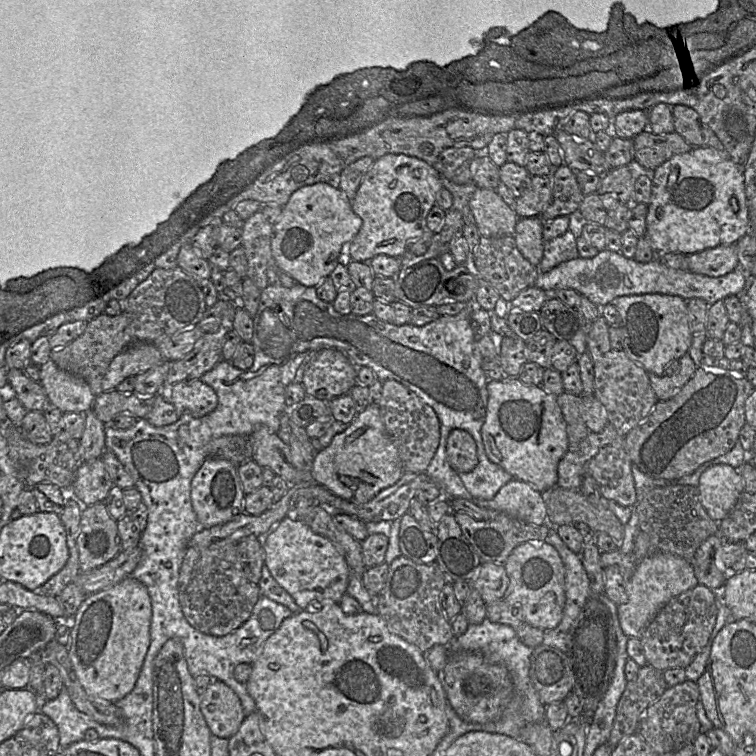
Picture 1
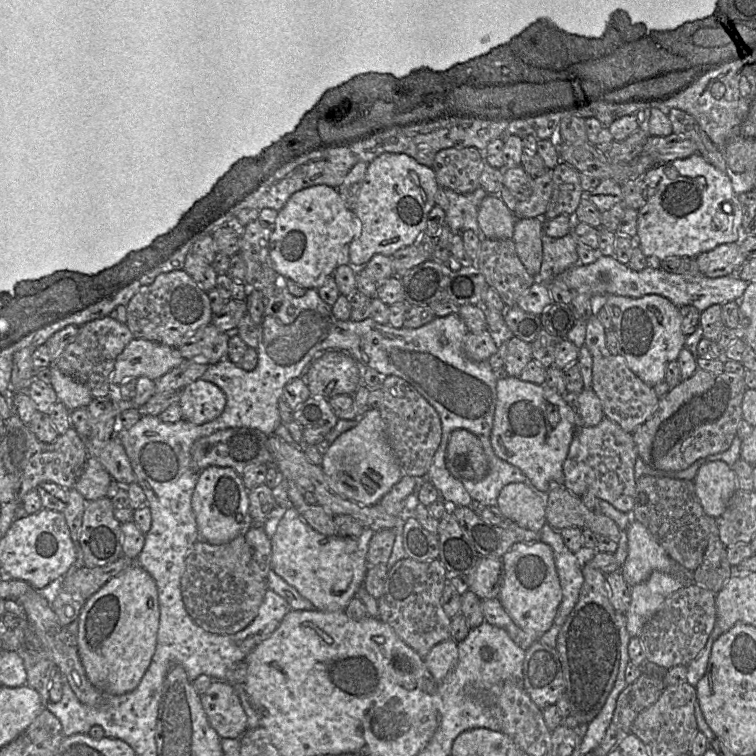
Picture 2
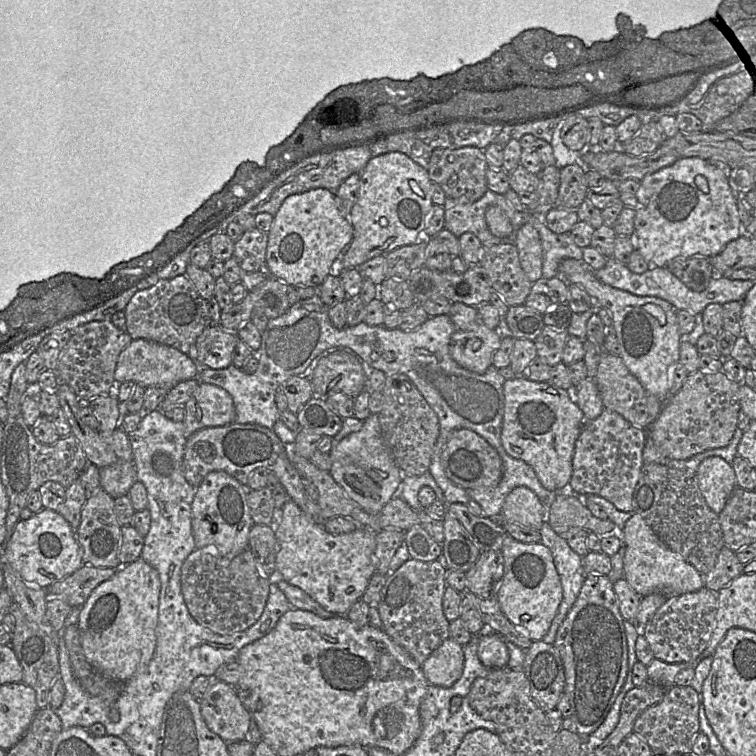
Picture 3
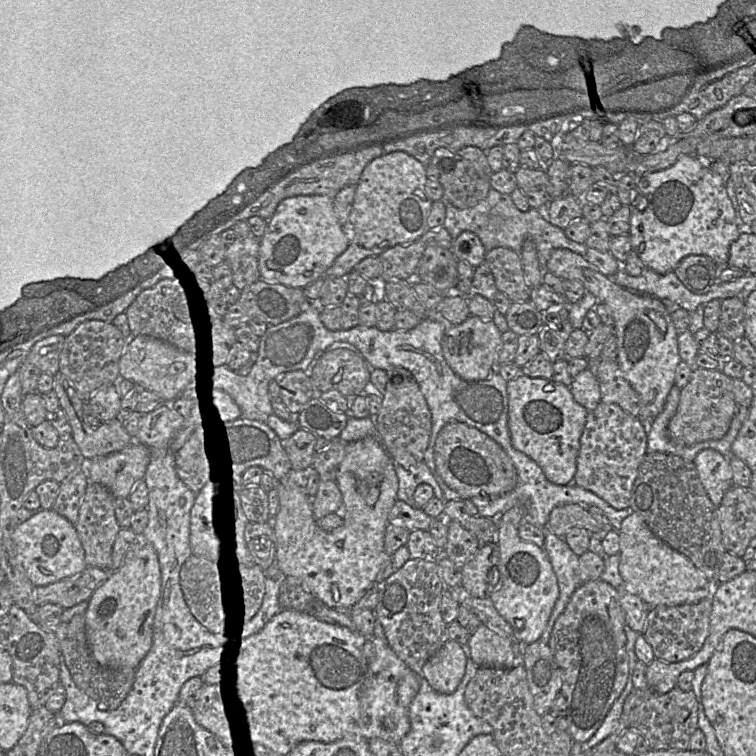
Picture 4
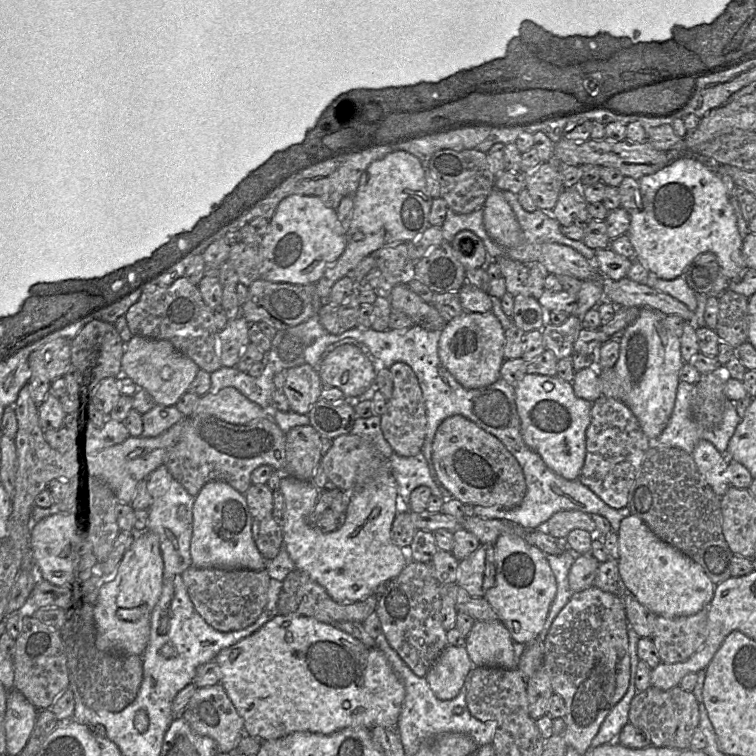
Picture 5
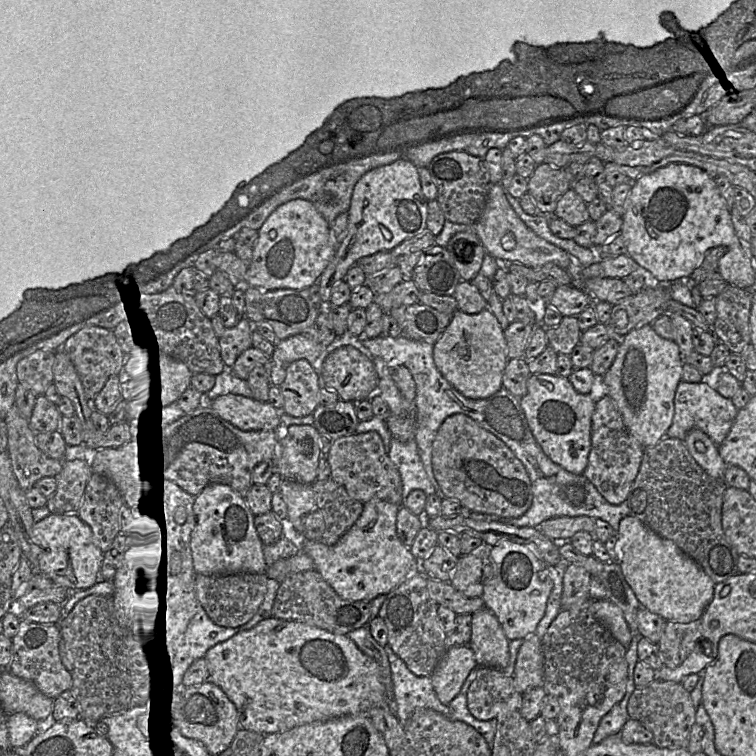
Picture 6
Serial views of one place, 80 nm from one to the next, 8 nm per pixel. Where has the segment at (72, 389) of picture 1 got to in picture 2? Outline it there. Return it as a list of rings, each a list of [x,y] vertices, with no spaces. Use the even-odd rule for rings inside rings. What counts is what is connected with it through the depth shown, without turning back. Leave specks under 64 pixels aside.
[[[50,366],[49,386],[56,395],[57,403],[69,411],[86,408],[93,399],[85,385],[62,373],[55,366]]]

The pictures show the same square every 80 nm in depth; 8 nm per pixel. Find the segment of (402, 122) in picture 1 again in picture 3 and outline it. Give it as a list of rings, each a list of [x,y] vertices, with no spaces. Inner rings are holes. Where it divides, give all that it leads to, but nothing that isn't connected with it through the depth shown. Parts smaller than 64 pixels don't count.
[[[473,120],[457,121],[377,138],[370,142],[369,145],[372,157],[398,151],[404,153],[415,163],[428,170],[433,150],[438,148],[458,149],[462,147],[476,147],[480,150],[485,150],[490,144],[494,143],[502,129],[503,126],[500,124],[489,124]]]

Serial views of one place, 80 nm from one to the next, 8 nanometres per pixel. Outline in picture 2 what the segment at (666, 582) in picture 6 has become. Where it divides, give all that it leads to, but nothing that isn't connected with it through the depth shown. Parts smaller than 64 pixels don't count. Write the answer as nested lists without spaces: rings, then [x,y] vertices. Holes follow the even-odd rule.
[[[633,520],[626,531],[628,555],[621,568],[621,574],[629,587],[647,580],[655,571],[676,574],[683,577],[687,584],[694,583],[692,573],[681,569],[643,524]]]

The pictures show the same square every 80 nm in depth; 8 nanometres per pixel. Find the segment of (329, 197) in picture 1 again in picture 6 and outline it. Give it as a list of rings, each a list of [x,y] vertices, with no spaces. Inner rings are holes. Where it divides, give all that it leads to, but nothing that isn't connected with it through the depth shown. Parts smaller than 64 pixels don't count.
[[[294,199],[280,205],[259,230],[244,285],[275,289],[305,289],[320,279],[338,246],[331,224],[308,200]]]

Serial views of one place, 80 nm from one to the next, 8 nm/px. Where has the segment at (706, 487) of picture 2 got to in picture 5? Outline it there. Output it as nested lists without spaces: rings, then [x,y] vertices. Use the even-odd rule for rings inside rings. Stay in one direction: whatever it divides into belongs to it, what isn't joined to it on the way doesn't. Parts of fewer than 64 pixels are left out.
[[[700,440],[691,456],[707,484],[716,495],[722,497],[730,487],[730,472],[726,455],[719,452],[711,442]]]

